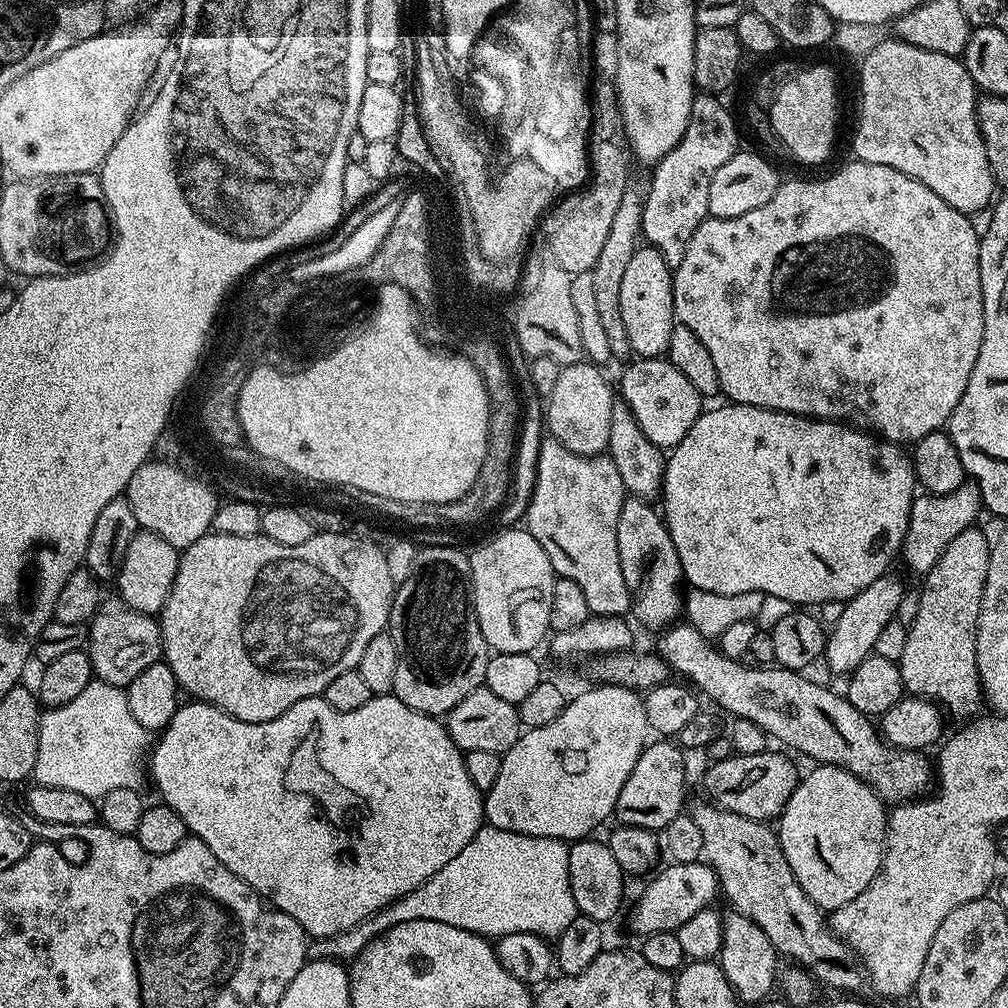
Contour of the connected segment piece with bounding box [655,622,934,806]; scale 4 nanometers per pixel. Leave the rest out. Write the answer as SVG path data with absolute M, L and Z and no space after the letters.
M687 622L673 623L659 636L655 651L668 663L669 669L675 675L677 672L685 676L680 678L697 693L705 692L717 704L717 709L725 708L729 717L754 722L775 743L777 740L785 744L780 745L785 749L793 748L809 756L816 764L833 764L854 774L872 787L885 805L906 804L923 797L933 787L933 761L927 760L923 751L895 748L888 743L869 717L850 706L847 695L839 696L790 668L744 666L739 660L725 656L713 641L698 634Z

